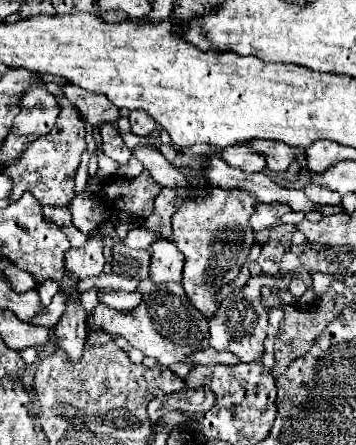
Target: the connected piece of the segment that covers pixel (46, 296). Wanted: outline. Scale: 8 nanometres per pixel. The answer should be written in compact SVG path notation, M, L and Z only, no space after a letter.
M47 280L38 287L41 296L41 305L46 308L52 301L54 295L59 292L59 283Z

